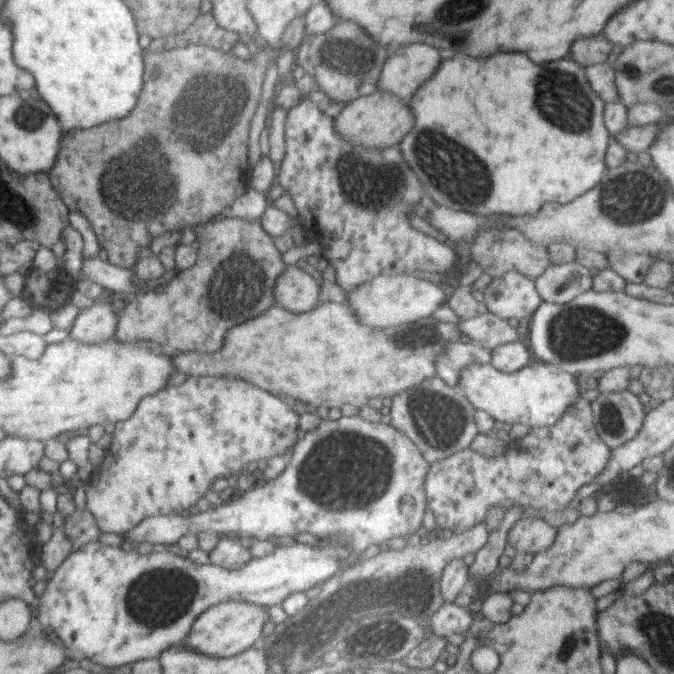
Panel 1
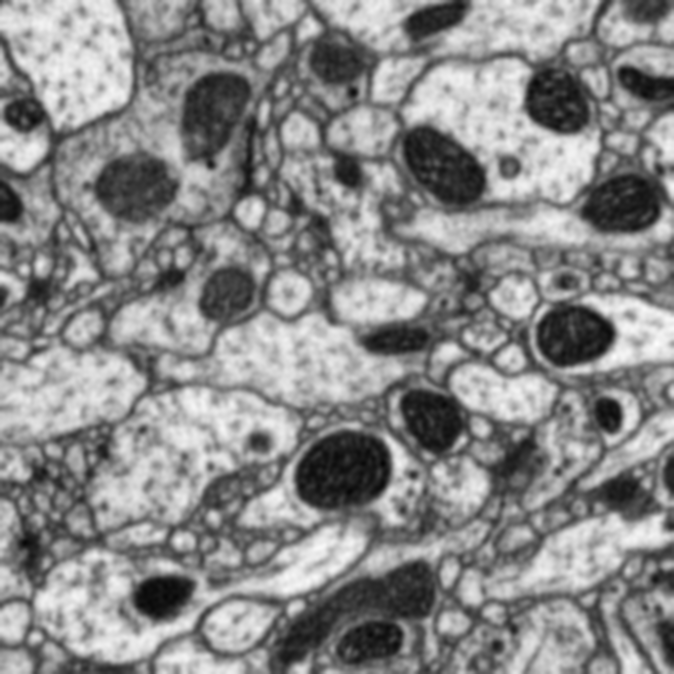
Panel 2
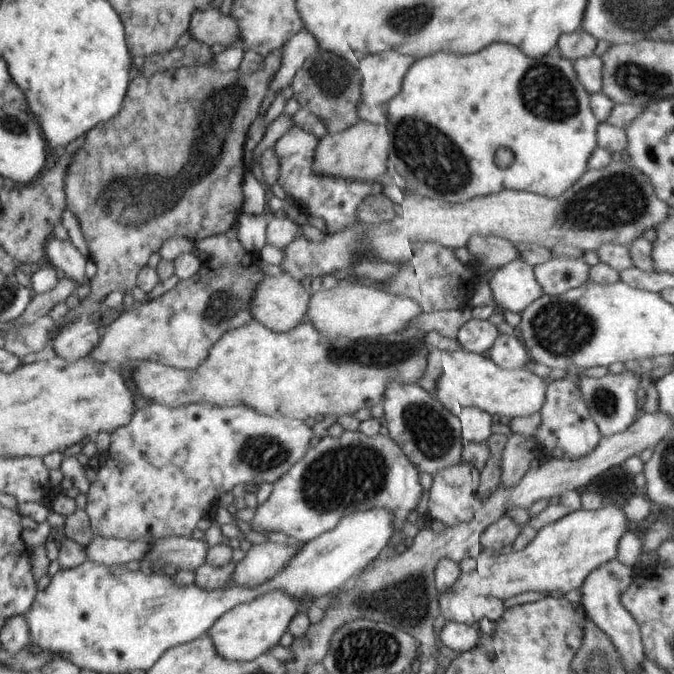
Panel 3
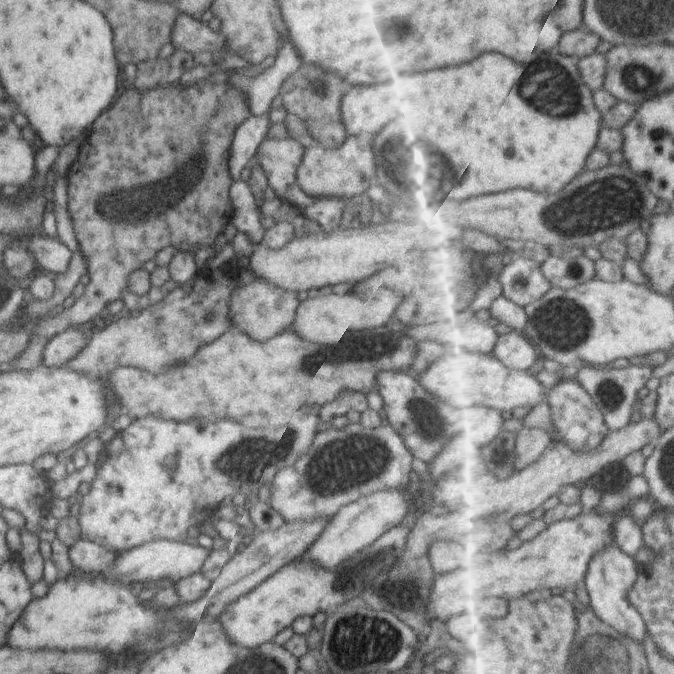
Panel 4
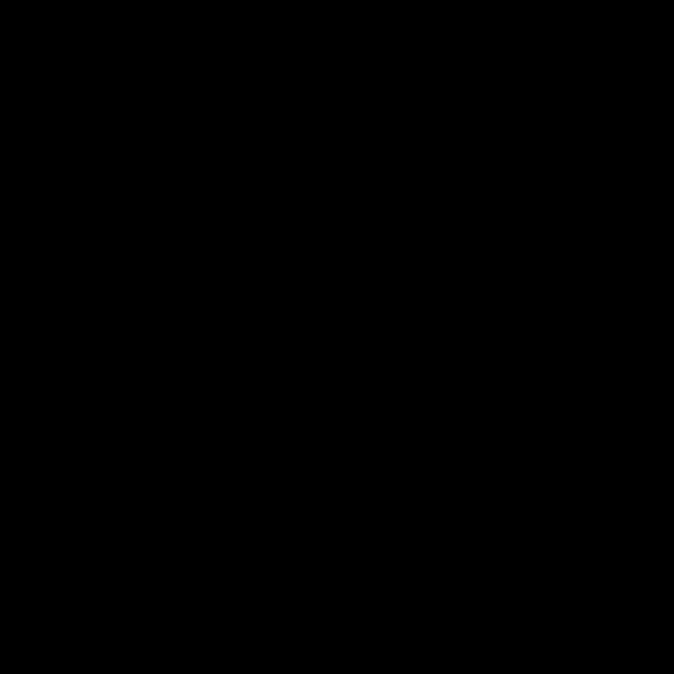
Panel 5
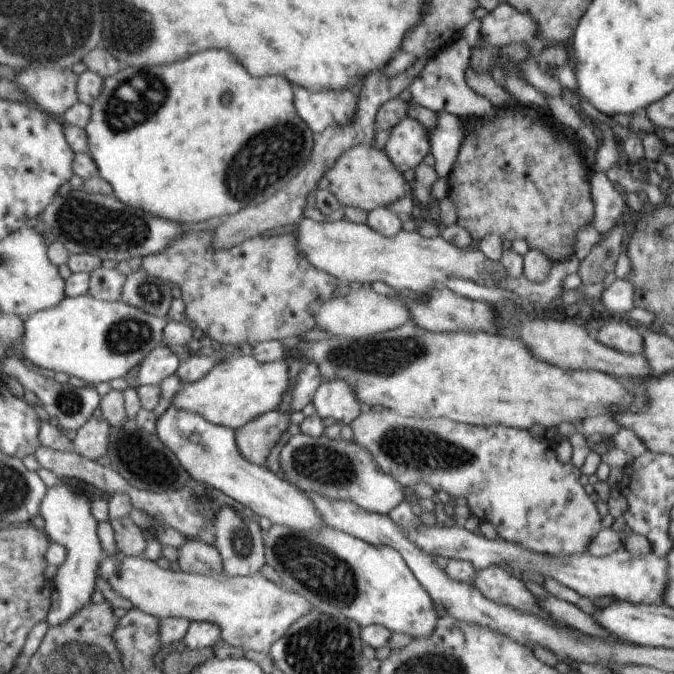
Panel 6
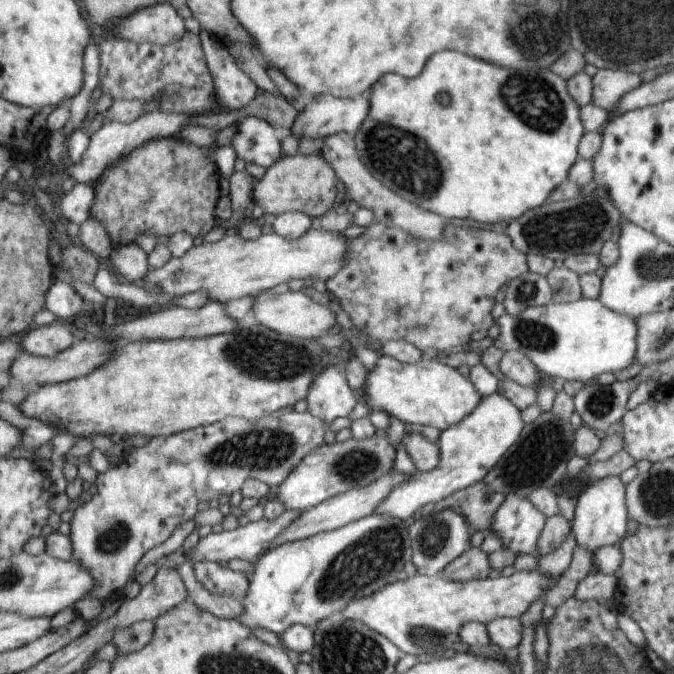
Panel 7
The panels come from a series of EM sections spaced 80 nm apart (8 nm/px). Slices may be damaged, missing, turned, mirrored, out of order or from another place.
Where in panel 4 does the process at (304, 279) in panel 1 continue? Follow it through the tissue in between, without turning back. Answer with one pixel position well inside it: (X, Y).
(262, 311)

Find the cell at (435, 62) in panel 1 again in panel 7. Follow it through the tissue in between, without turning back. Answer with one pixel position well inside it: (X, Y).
(327, 115)

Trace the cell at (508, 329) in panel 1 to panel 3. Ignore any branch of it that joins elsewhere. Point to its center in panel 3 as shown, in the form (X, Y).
(476, 336)

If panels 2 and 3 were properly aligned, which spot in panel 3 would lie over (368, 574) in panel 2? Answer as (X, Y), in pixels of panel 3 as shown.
(370, 583)

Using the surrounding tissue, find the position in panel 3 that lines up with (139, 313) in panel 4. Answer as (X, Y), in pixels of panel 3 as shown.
(144, 309)

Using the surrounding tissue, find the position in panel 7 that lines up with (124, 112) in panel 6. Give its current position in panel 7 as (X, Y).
(549, 112)

